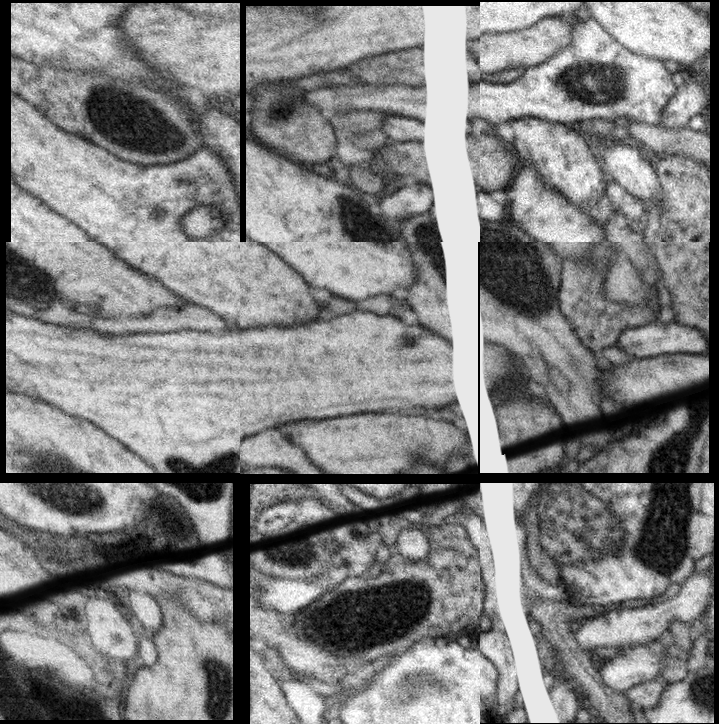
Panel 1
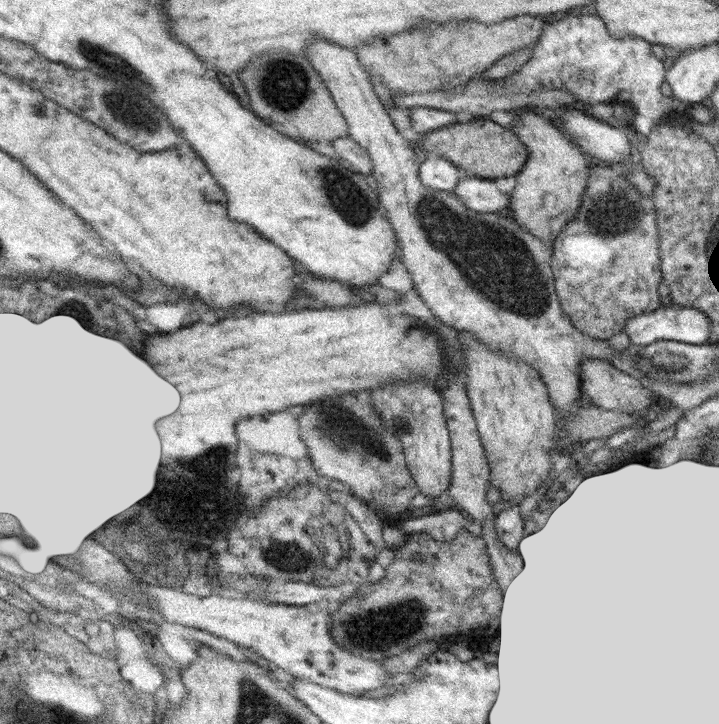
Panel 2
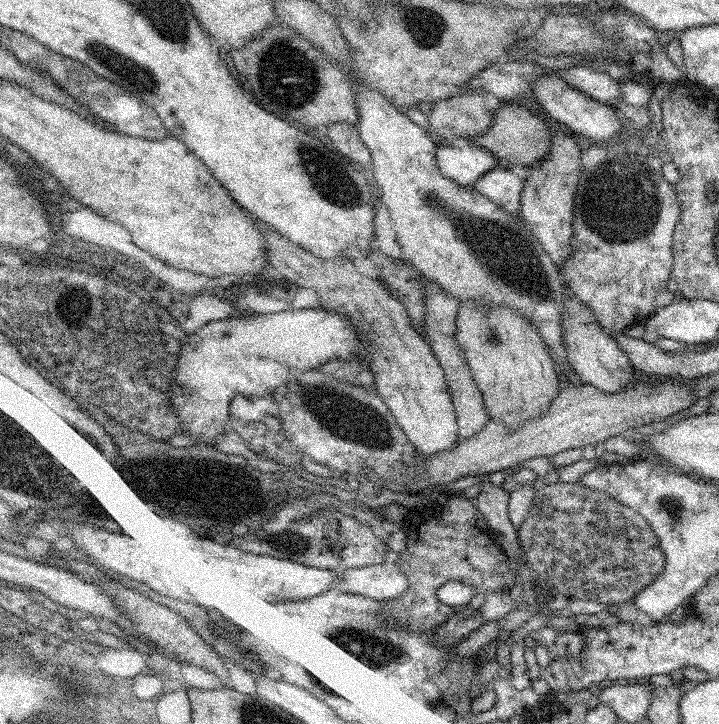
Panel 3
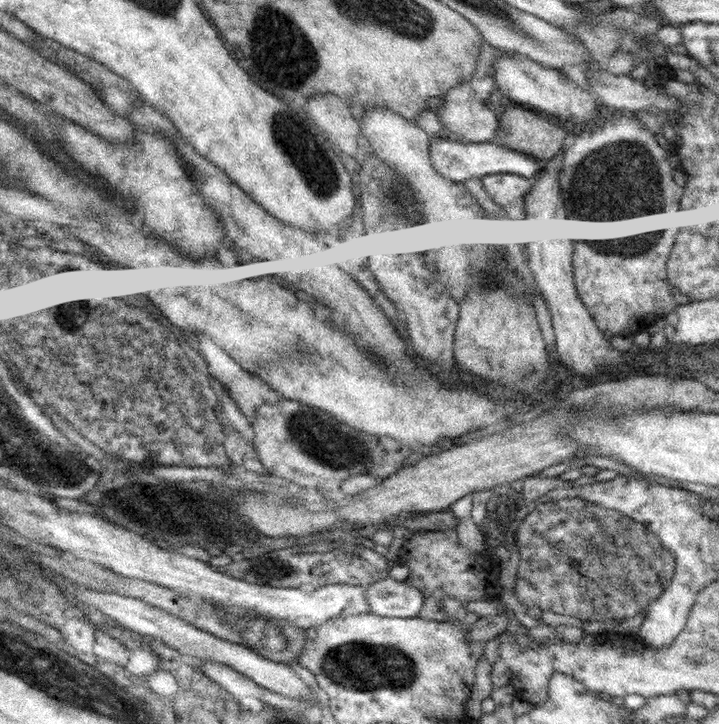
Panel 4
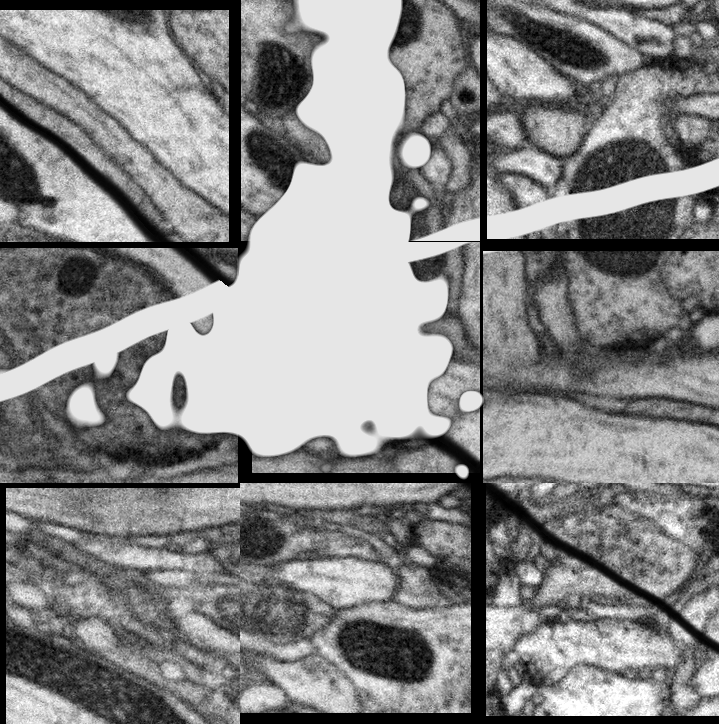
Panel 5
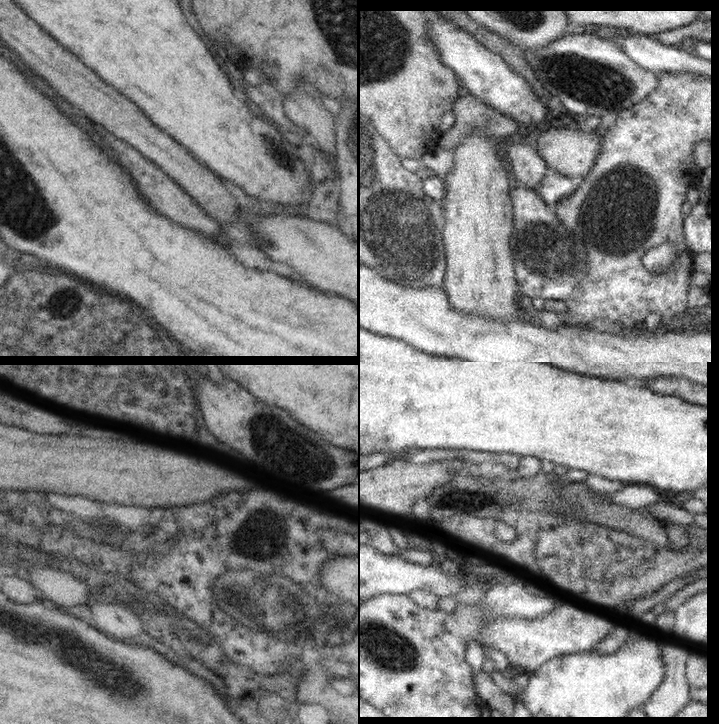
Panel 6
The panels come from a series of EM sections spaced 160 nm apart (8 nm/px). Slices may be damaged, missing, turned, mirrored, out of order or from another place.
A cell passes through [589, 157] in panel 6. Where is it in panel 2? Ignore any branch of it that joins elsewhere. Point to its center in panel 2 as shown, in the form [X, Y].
[481, 148]

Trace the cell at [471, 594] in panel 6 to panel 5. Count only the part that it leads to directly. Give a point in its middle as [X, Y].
[342, 582]

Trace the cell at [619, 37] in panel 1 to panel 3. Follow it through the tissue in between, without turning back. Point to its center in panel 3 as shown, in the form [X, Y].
[672, 0]

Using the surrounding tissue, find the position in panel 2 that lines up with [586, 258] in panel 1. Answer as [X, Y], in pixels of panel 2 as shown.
[578, 253]

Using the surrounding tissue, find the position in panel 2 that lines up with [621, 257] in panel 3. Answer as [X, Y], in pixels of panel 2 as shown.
[618, 262]

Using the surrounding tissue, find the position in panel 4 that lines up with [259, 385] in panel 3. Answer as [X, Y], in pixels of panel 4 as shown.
[257, 408]

